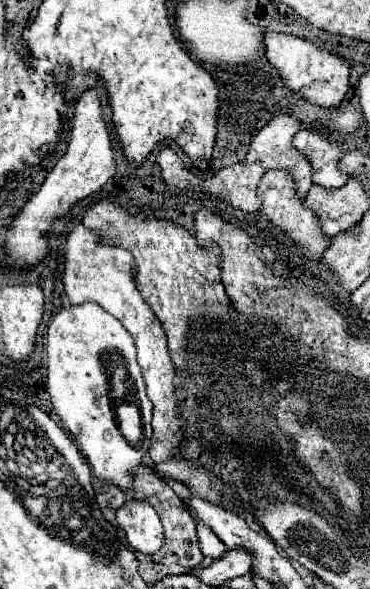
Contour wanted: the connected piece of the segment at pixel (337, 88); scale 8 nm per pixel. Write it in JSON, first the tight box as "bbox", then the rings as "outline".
{"bbox":[266,31,348,107],"outline":[[[266,31],[266,57],[270,65],[282,77],[286,89],[290,89],[300,99],[318,105],[318,107],[338,107],[348,91],[348,63],[336,57],[330,51],[322,51],[316,43],[304,41],[294,35],[282,35],[274,31]]]}

